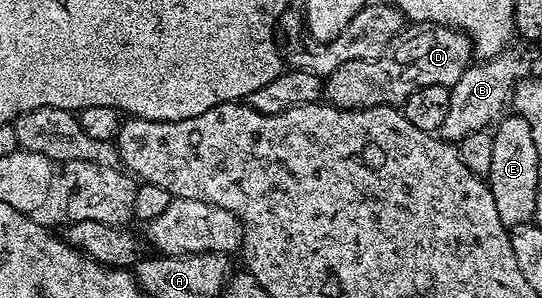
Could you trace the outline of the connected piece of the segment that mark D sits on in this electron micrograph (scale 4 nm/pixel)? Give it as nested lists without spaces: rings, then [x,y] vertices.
[[[419,22],[404,27],[393,39],[381,58],[361,59],[356,56],[323,78],[323,98],[340,110],[362,110],[376,106],[400,107],[415,92],[427,84],[451,87],[474,61],[473,42],[463,30],[454,26],[436,26],[434,22]]]

